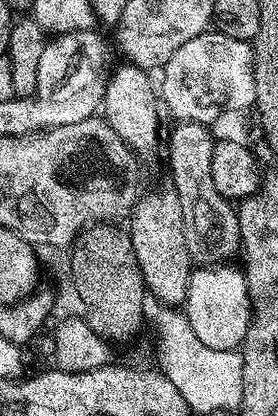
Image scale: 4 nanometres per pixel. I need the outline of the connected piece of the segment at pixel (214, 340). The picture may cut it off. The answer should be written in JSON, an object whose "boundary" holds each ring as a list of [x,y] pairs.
{"boundary":[[[205,264],[194,269],[189,276],[183,313],[191,329],[202,344],[216,350],[235,350],[247,336],[247,328],[253,320],[254,299],[249,297],[245,275],[233,264]]]}

